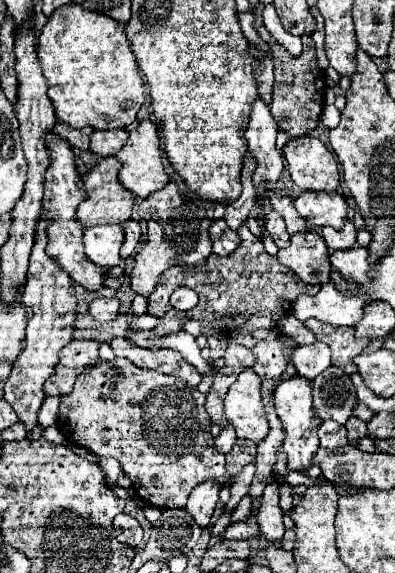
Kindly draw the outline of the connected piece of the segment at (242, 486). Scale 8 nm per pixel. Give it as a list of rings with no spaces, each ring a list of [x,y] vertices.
[[[251,461],[249,465],[245,465],[243,471],[233,479],[233,483],[231,483],[231,487],[229,487],[229,489],[231,489],[231,499],[229,499],[229,503],[225,505],[227,511],[233,511],[233,509],[237,507],[237,503],[239,503],[239,499],[243,499],[243,497],[247,495],[253,475],[255,475],[255,461]]]

